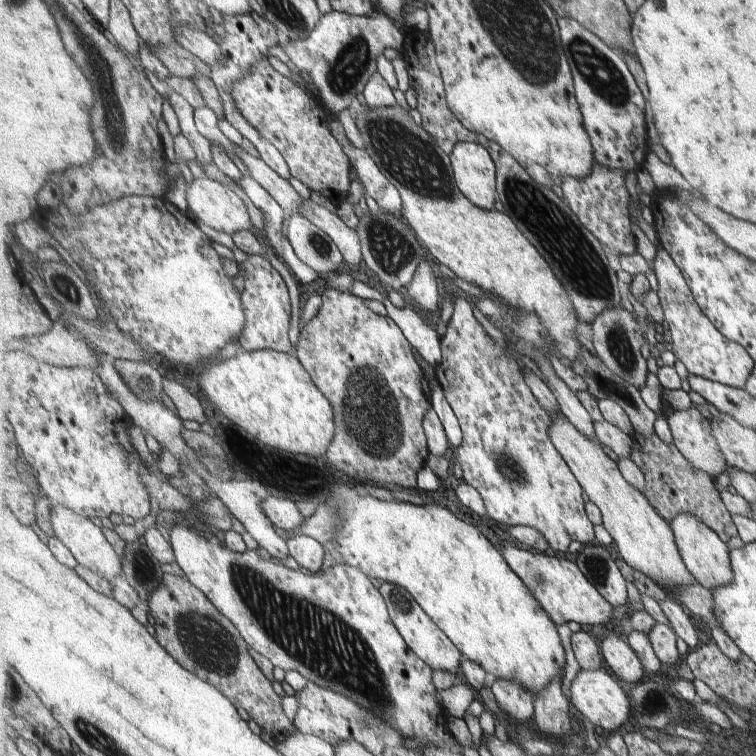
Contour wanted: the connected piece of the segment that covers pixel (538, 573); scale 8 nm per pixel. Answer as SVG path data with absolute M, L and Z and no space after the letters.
M502 542L501 547L509 566L523 578L527 588L533 592L537 602L543 606L543 610L553 618L557 626L573 620L580 625L601 625L607 628L612 624L610 620L615 607L607 602L576 562L544 552L533 552L511 542Z

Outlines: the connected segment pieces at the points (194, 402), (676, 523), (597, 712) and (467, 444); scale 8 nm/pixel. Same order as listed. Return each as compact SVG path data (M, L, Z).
M162 377L161 384L163 392L171 399L173 405L183 420L195 420L199 424L207 422L205 418L205 410L203 404L199 402L197 396L191 394L189 388L185 388L183 384Z
M679 514L670 524L674 530L683 562L703 588L713 592L717 586L725 586L725 584L733 582L735 574L733 574L733 566L731 566L733 564L731 550L727 548L727 543L723 542L705 522L701 522L695 514Z
M581 668L569 688L569 700L582 716L594 726L600 726L603 730L611 733L628 721L631 723L634 720L631 696L627 697L625 690L619 686L616 679L615 676L609 676L603 668L601 670Z
M458 292L455 314L441 337L443 360L435 369L463 430L463 444L453 450L456 462L463 470L462 480L481 493L489 512L489 522L497 522L501 527L530 526L539 530L557 552L567 552L569 543L575 540L588 544L594 525L585 512L584 488L549 436L550 414L523 378L517 360L511 358L505 347L499 346L473 316L475 312L470 303Z

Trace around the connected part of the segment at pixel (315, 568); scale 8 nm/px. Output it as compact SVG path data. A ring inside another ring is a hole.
M295 535L288 542L290 556L308 572L321 572L325 548L321 542L307 535Z

